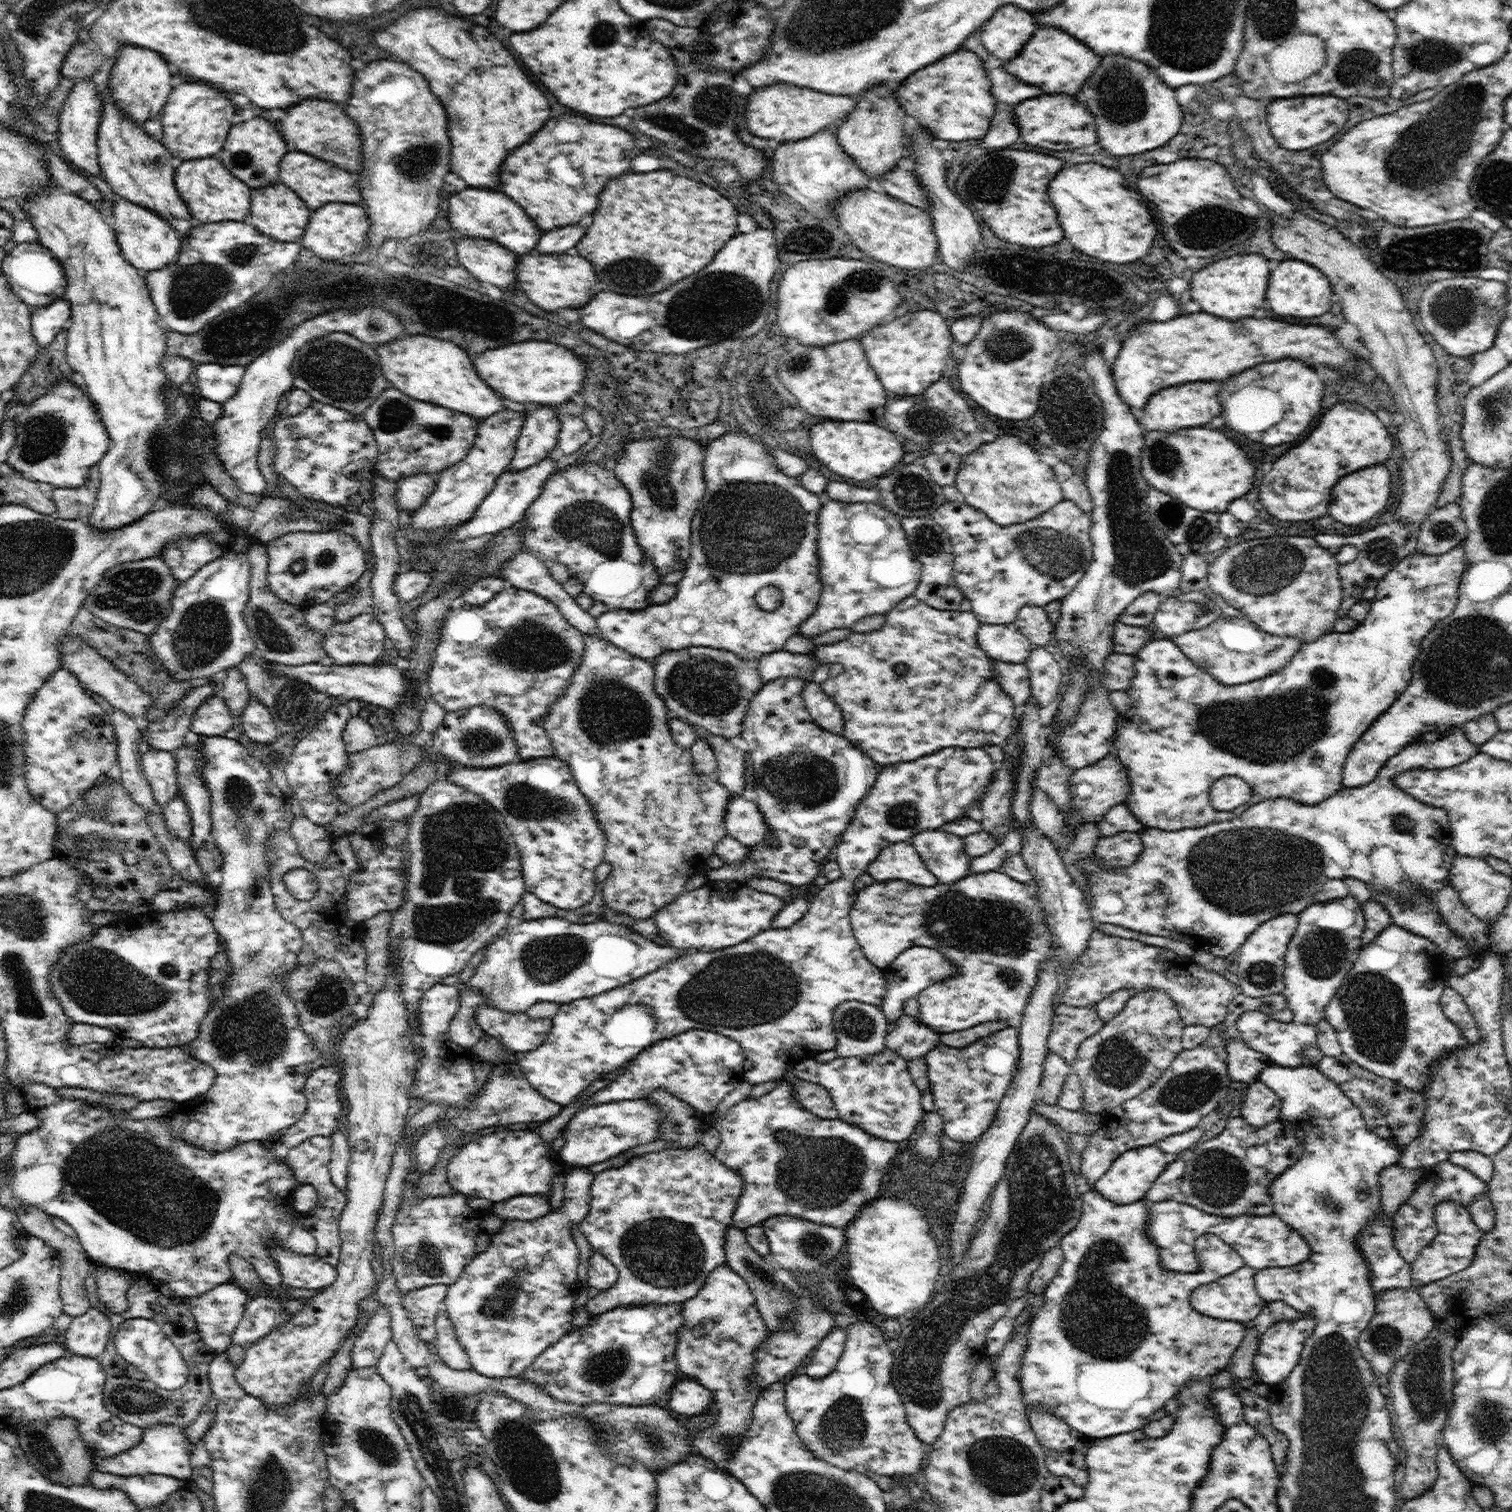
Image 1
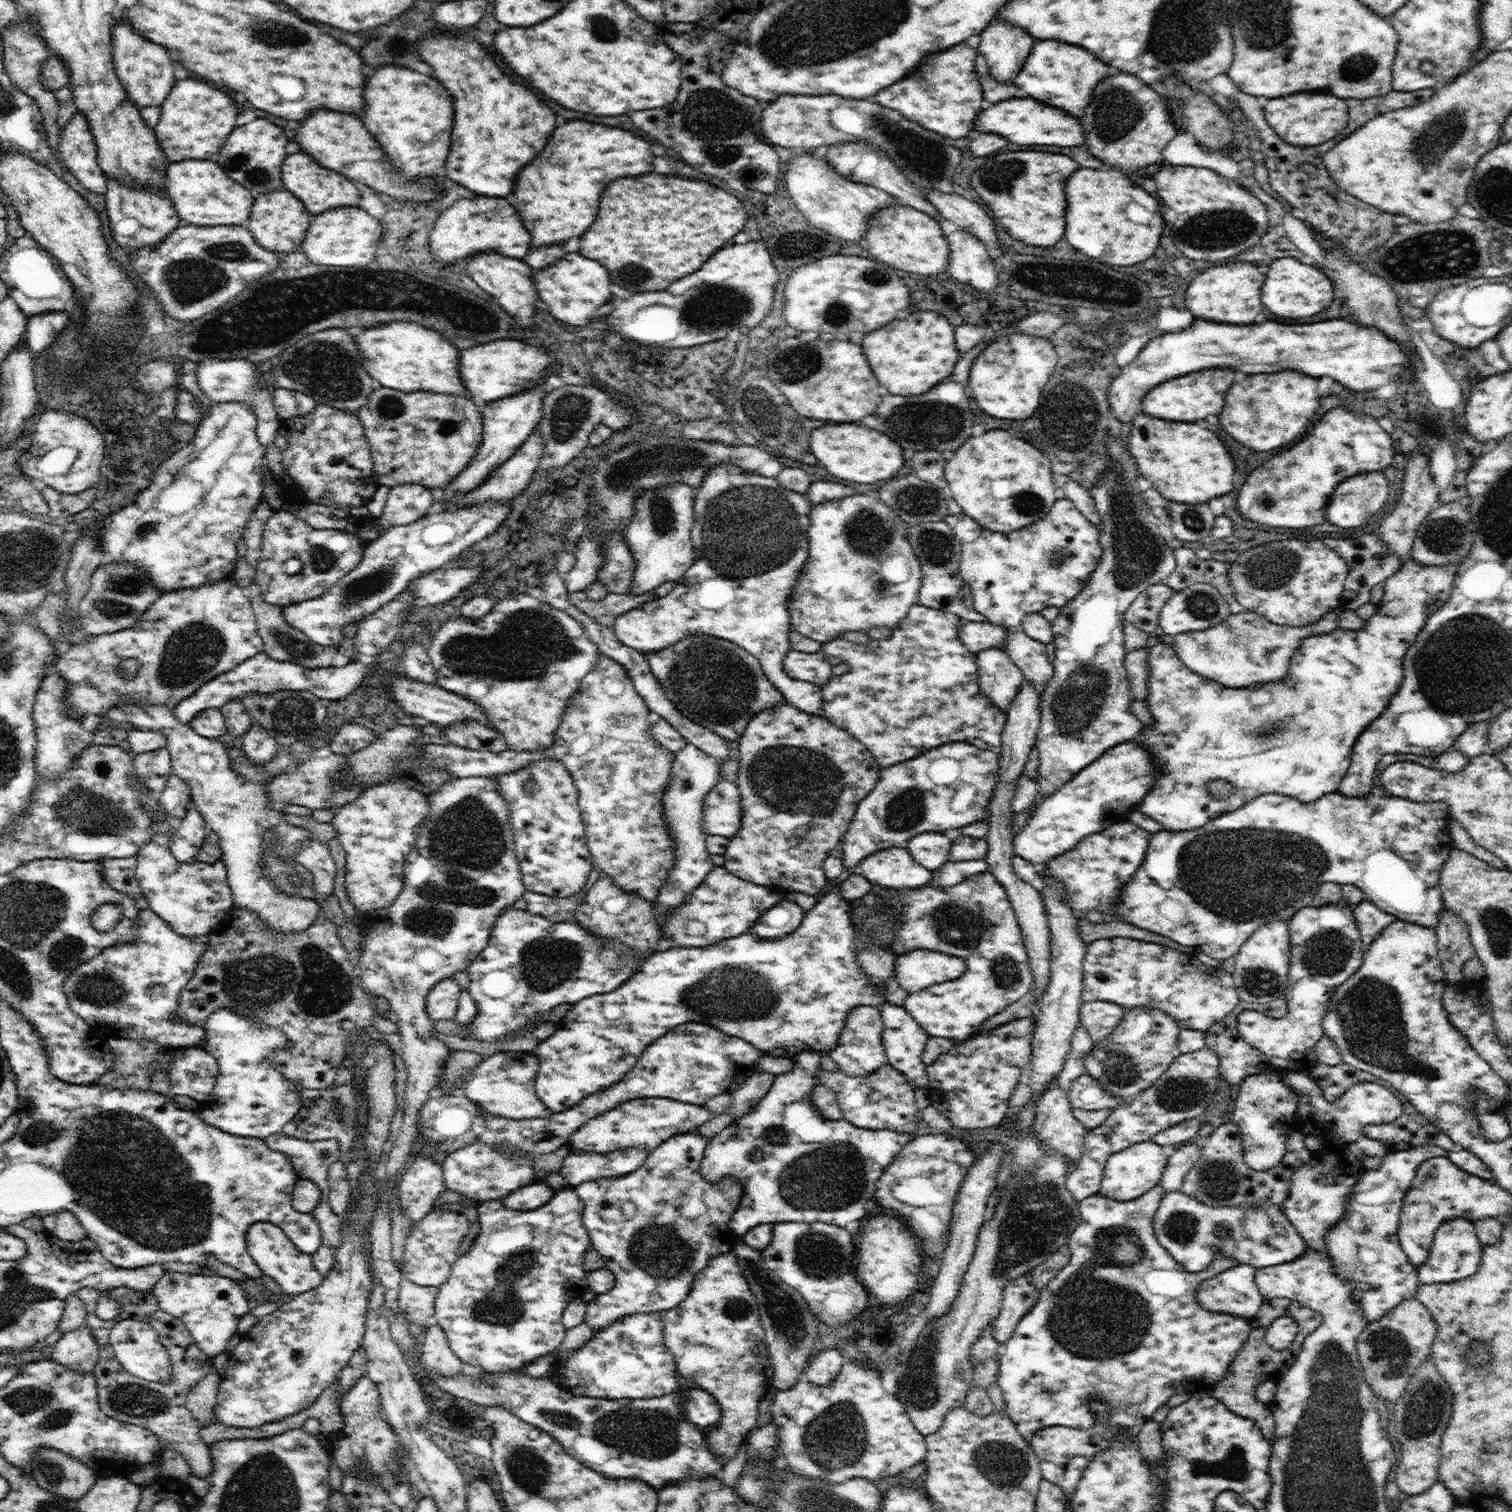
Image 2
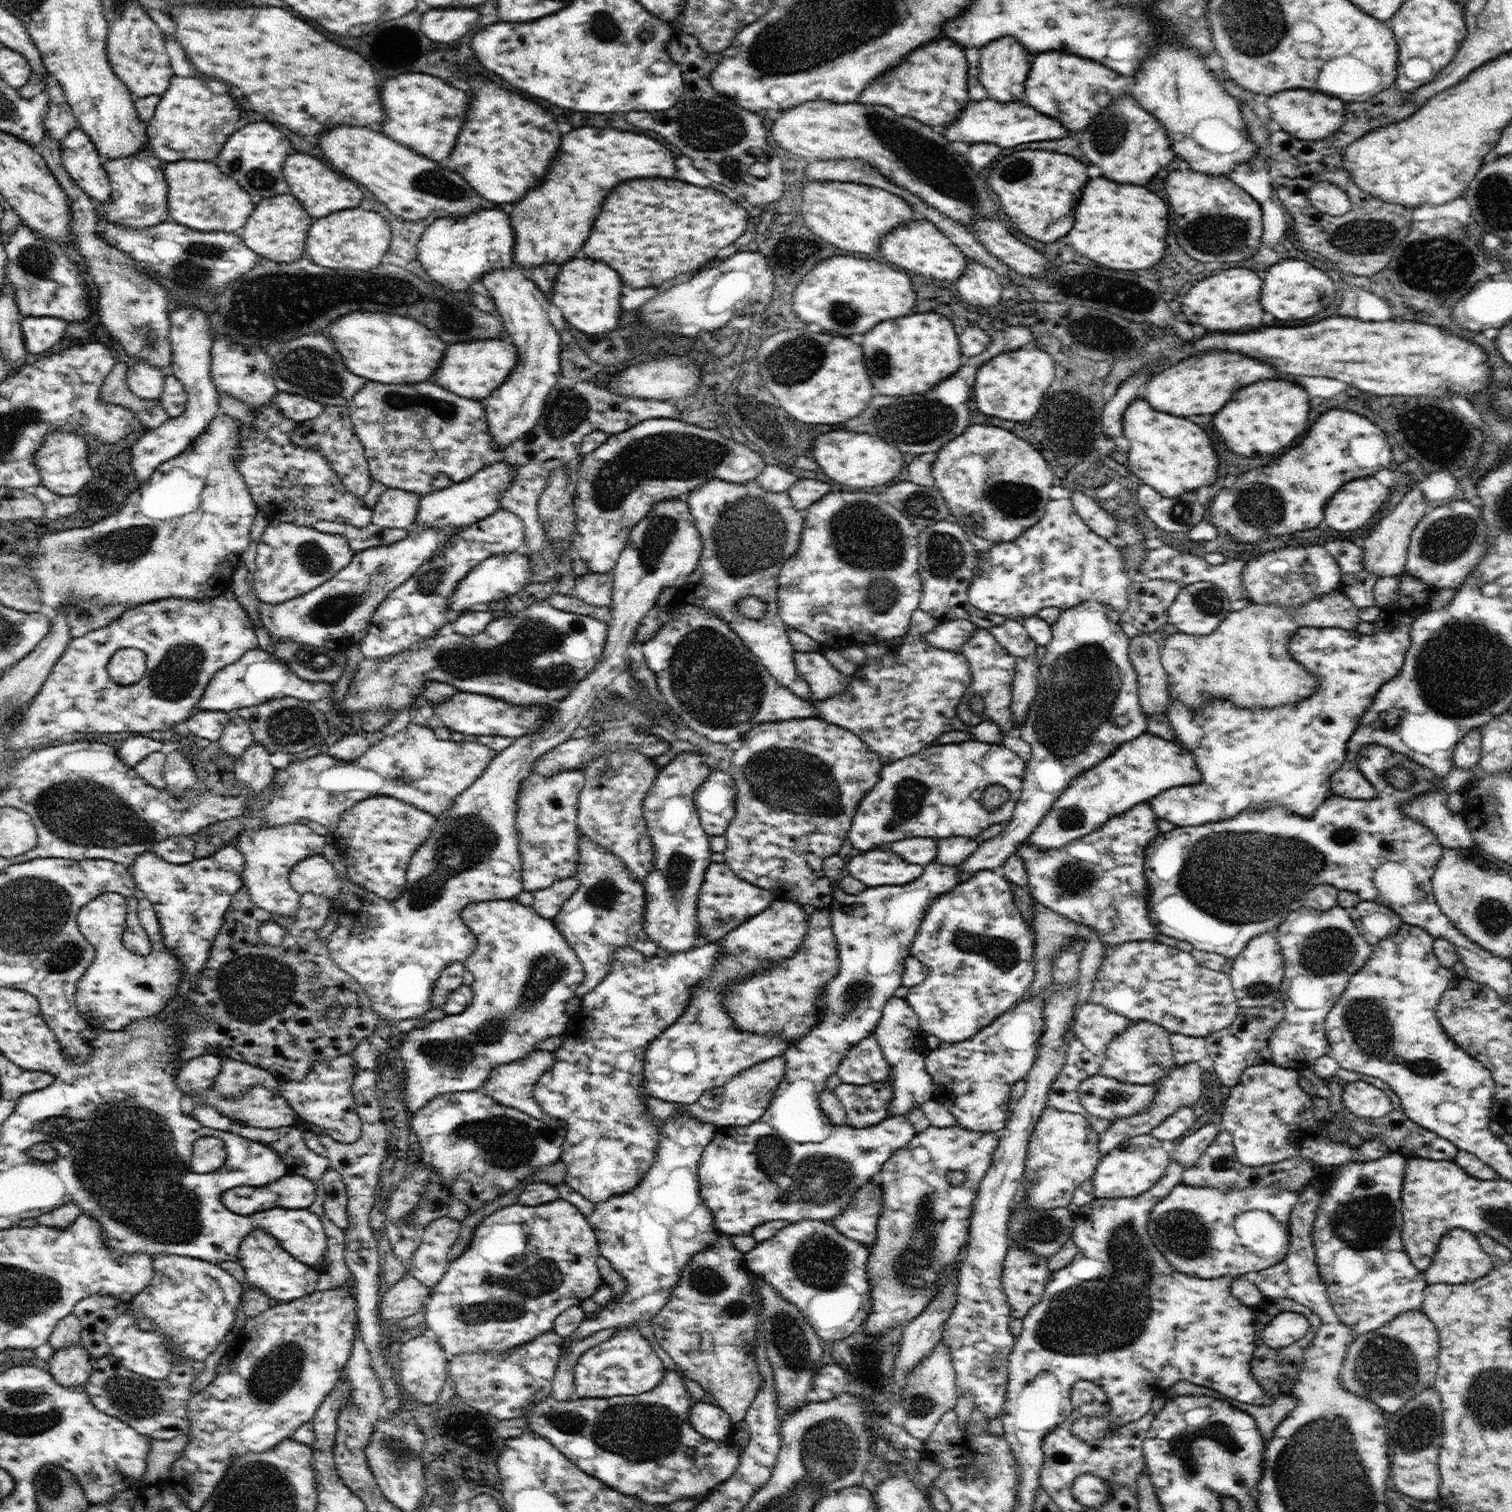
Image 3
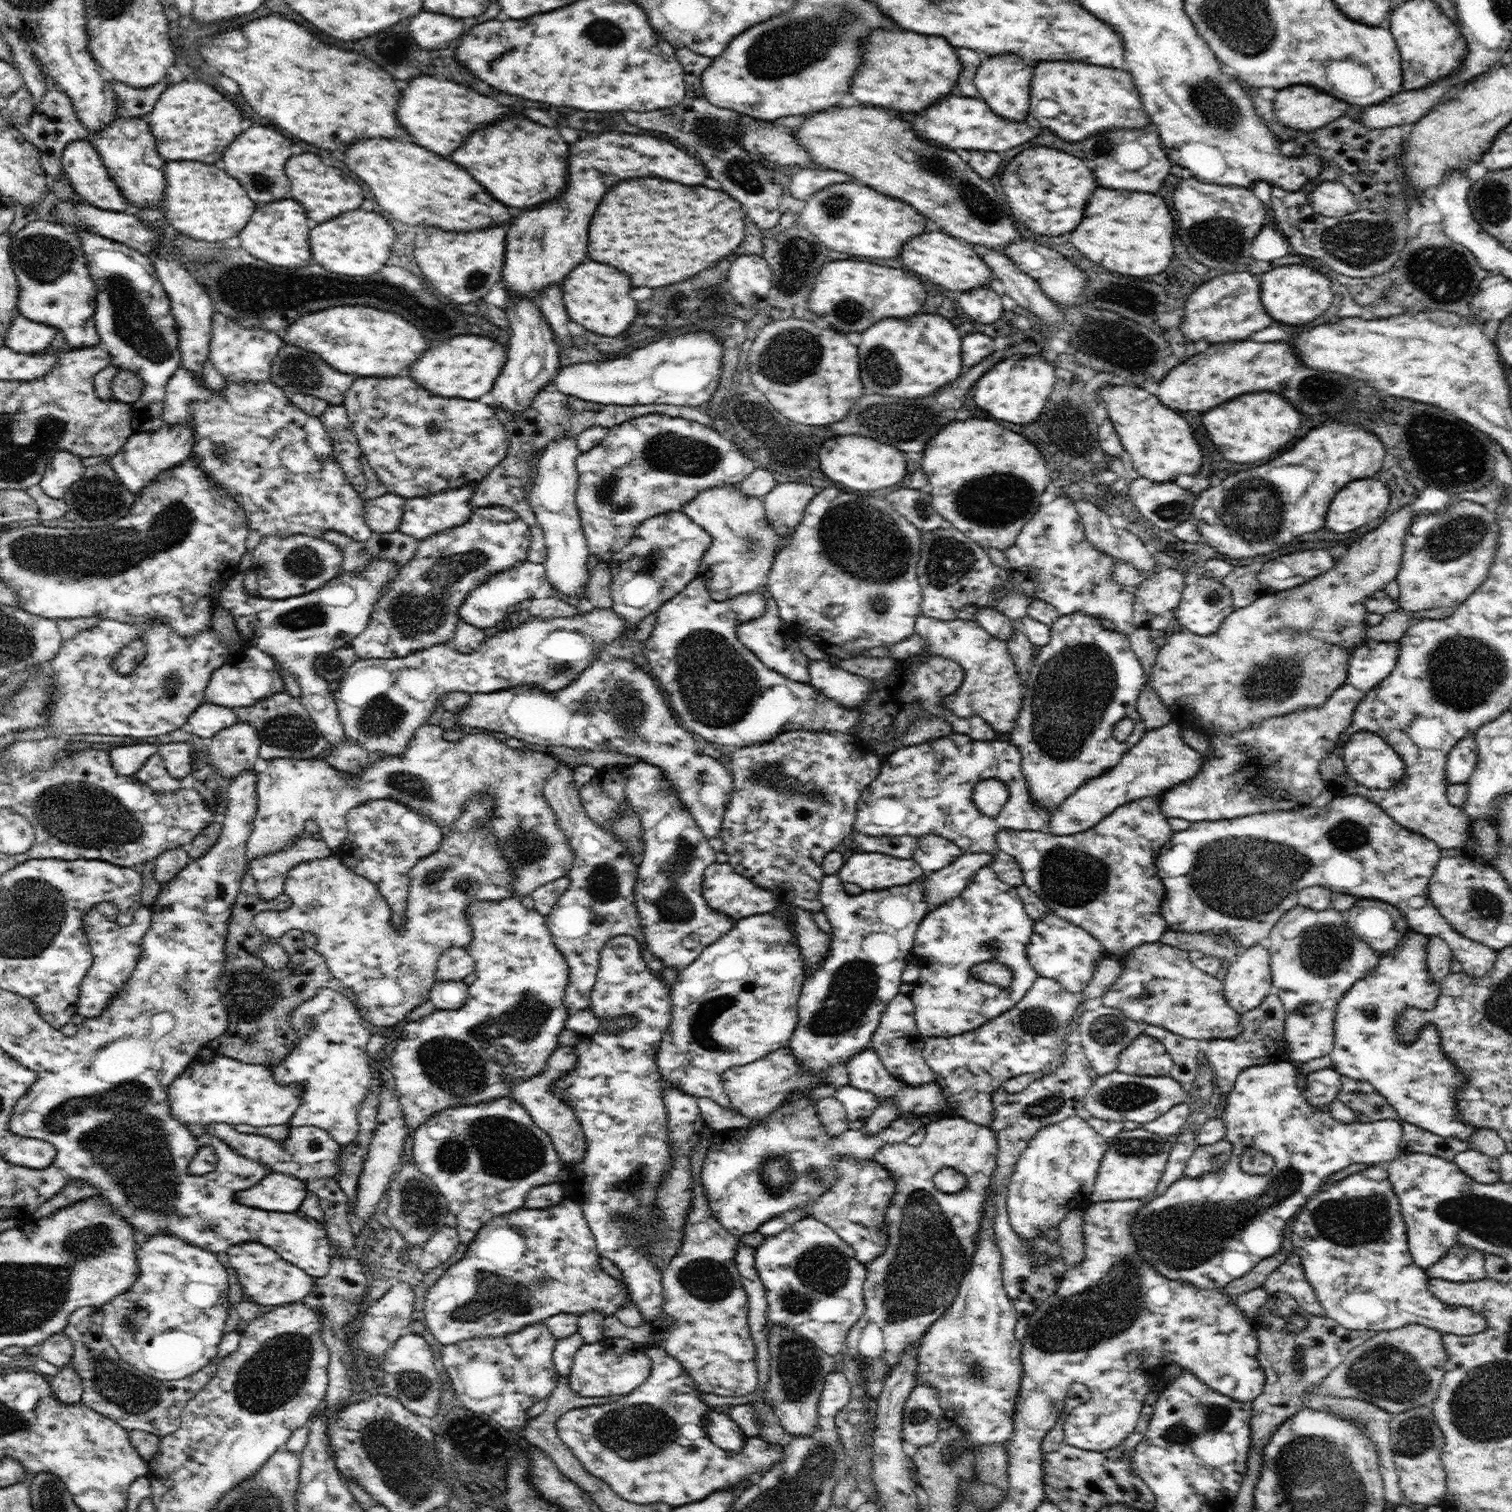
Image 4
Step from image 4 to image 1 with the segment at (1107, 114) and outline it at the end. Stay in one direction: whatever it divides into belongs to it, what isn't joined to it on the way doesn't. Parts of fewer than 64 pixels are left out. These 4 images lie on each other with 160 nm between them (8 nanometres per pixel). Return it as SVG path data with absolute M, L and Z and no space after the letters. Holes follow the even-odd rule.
M1042 25L1032 34L1032 38L1020 50L1020 54L1004 63L1004 70L1012 76L1022 79L1026 84L1034 84L1042 88L1048 94L1060 94L1066 92L1070 96L1076 96L1098 66L1100 56L1094 54L1086 44L1078 42L1074 36L1066 34L1064 30Z

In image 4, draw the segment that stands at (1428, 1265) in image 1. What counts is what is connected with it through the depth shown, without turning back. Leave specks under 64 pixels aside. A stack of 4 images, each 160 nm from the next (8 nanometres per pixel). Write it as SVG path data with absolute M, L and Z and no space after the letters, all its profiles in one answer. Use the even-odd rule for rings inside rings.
M1458 1243L1451 1246L1436 1264L1426 1270L1428 1278L1468 1282L1487 1278L1485 1256L1475 1248Z

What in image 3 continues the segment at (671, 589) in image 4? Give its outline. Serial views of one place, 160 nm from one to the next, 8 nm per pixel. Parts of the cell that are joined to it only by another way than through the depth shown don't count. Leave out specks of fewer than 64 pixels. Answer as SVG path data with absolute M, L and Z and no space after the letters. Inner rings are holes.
M674 498L658 502L646 517L634 525L626 542L626 548L621 552L612 570L613 593L609 606L612 620L608 624L609 636L600 662L574 686L568 696L554 705L555 711L541 729L532 734L516 737L511 746L490 760L482 774L454 799L453 805L450 805L443 815L437 817L432 833L410 859L407 883L400 898L396 901L381 900L376 894L364 890L348 877L342 879L335 873L332 863L324 859L322 854L305 858L292 867L289 881L293 889L301 895L313 892L325 896L329 901L334 897L341 898L342 902L338 909L331 907L331 911L339 913L340 925L326 938L328 952L332 955L332 960L338 964L338 968L350 973L351 977L362 986L378 1018L385 1020L387 1024L399 1024L408 1018L424 1017L433 1008L431 999L442 970L452 962L466 961L468 956L476 951L478 944L476 935L461 919L461 912L471 902L515 899L523 891L521 875L523 860L519 851L520 834L516 822L516 797L520 781L528 775L535 774L532 765L538 757L548 754L556 746L579 734L582 723L592 712L593 705L599 704L604 696L609 696L608 686L612 684L612 680L620 672L629 670L628 646L636 643L635 632L640 620L653 610L656 598L664 588L669 586L679 588L686 582L698 566L702 548L704 548L702 539L686 499Z

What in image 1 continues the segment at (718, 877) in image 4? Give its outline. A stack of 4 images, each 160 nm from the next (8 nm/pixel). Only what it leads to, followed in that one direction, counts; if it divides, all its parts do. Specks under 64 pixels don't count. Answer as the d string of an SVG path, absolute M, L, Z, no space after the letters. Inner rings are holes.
M709 880L699 889L684 891L670 904L663 906L654 916L660 936L663 936L671 947L684 950L720 950L727 946L740 944L763 930L771 928L774 917L782 910L783 898L748 887L743 881Z

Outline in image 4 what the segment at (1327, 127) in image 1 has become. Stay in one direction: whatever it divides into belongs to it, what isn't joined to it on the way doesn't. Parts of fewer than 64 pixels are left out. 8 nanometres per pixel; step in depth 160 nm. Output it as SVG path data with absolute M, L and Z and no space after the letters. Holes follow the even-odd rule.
M1290 86L1274 100L1276 118L1298 130L1318 130L1344 116L1350 104L1310 86Z

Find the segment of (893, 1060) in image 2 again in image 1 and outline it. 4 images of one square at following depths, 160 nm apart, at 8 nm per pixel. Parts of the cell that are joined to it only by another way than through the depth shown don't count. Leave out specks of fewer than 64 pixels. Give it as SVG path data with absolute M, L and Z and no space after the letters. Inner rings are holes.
M906 1013L898 1021L888 1022L886 1046L903 1056L907 1062L910 1059L923 1057L940 1044L940 1034L928 1026L916 1022Z

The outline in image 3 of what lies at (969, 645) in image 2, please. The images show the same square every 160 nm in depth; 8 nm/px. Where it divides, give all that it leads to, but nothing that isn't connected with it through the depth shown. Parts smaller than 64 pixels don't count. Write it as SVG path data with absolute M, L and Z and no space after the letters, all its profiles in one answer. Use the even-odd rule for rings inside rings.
M966 619L939 623L934 630L923 636L923 641L934 645L935 648L958 651L969 641L975 627L973 622Z

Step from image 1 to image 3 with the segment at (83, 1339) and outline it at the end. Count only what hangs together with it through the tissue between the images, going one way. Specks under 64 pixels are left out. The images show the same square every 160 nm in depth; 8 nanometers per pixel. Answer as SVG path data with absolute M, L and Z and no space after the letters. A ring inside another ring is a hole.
M82 1343L54 1351L47 1369L53 1379L62 1386L84 1386L92 1372L89 1354Z

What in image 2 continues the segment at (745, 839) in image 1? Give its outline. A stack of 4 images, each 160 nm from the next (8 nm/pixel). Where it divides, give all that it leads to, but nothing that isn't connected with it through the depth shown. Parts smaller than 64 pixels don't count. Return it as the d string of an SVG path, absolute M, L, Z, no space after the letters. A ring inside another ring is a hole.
M720 778L704 800L701 824L704 834L731 839L743 823L740 799L738 785Z

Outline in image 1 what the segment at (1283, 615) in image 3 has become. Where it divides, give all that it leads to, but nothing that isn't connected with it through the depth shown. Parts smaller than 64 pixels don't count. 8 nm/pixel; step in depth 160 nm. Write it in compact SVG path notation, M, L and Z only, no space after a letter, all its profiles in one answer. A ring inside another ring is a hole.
M1243 616L1221 617L1204 628L1170 639L1196 666L1226 686L1244 684L1272 675L1290 664L1302 643L1291 636L1268 634Z

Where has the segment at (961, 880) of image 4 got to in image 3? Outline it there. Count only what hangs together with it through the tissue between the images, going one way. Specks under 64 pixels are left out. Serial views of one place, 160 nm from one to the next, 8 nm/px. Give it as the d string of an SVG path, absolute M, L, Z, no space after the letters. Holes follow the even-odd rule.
M1092 599L1080 606L1072 606L1069 610L1062 611L1058 620L1051 625L1052 640L1046 646L1044 659L1038 662L1037 693L1025 722L1018 730L1032 753L1031 759L1026 762L1021 797L1010 822L1005 824L1002 832L989 841L981 841L979 847L959 865L963 874L962 881L981 870L999 871L1006 859L1017 852L1017 846L1031 836L1070 781L1101 760L1108 759L1122 743L1134 740L1147 732L1147 716L1139 701L1136 671L1129 657L1131 639L1121 627L1120 616L1120 612L1112 610L1109 604ZM1116 716L1128 716L1130 724L1120 729L1114 727L1112 720Z

